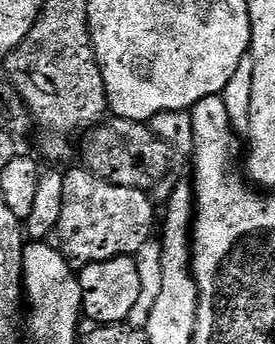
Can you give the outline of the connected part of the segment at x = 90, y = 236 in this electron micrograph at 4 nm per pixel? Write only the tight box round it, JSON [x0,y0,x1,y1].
[56,166,158,266]

